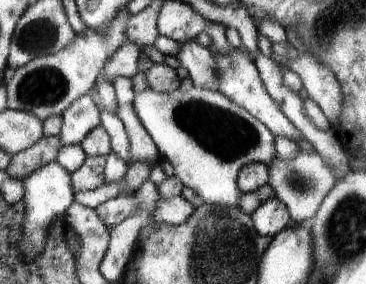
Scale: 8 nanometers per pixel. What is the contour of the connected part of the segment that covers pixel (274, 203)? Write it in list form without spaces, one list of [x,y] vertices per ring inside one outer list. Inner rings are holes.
[[[276,196],[262,203],[252,214],[255,229],[264,236],[274,238],[292,222],[287,206]]]

